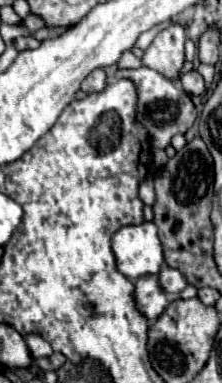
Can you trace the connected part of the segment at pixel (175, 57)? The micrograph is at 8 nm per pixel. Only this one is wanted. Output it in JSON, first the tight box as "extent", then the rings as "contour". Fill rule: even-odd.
{"extent":[143,25,187,79],"contour":[[[169,25],[159,31],[143,55],[143,65],[159,71],[161,75],[175,79],[185,63],[183,45],[187,41],[183,25]]]}

